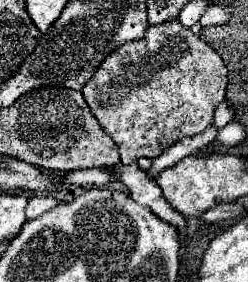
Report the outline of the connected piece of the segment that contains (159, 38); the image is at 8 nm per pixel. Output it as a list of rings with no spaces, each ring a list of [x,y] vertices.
[[[175,18],[149,26],[141,40],[115,48],[81,92],[93,116],[117,144],[121,164],[135,164],[143,156],[157,158],[181,138],[211,126],[225,88],[227,68],[221,56]]]

